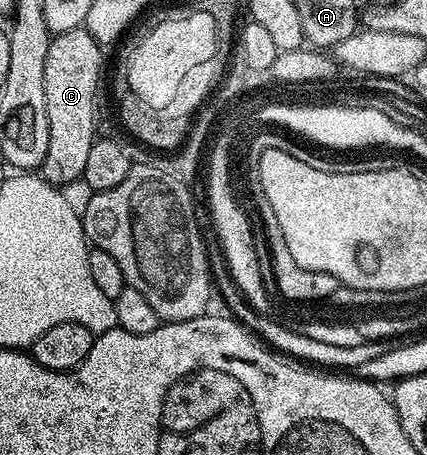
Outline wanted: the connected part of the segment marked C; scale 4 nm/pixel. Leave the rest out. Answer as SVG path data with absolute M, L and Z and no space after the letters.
M85 26L68 32L55 34L50 40L48 58L44 60L44 101L48 109L48 153L44 157L40 174L48 183L63 185L83 178L88 155L95 143L98 131L98 94L102 91L102 51L103 44L97 43Z

